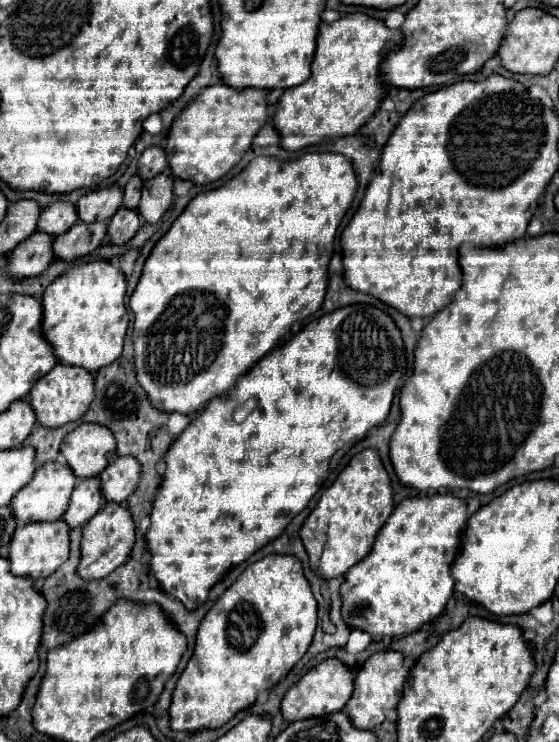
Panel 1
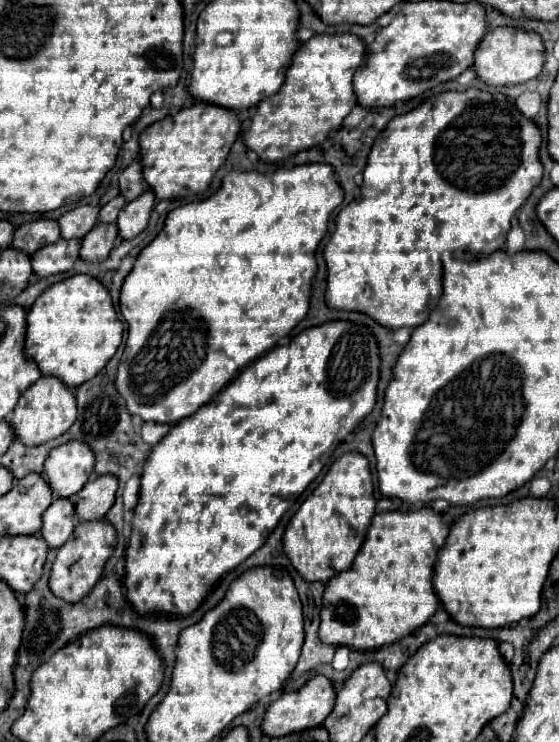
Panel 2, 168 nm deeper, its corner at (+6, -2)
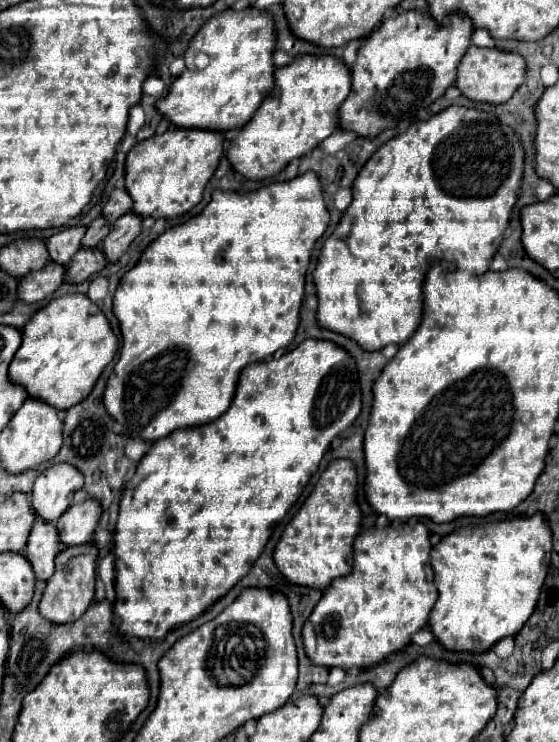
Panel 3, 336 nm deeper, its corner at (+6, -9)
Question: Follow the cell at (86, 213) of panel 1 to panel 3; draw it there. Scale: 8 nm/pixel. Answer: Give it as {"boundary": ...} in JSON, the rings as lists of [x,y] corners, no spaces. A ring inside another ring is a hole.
{"boundary":[[[76,226],[76,228],[64,228],[54,236],[50,236],[46,240],[50,260],[58,262],[60,266],[66,266],[70,258],[80,250],[80,240],[84,232],[86,232],[84,226]]]}

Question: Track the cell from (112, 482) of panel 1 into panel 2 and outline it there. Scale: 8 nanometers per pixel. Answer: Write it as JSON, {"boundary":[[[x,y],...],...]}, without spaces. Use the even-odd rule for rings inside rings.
{"boundary":[[[100,475],[92,481],[88,481],[82,491],[74,497],[76,513],[80,521],[92,521],[92,519],[104,519],[108,509],[114,505],[118,489],[118,479],[114,475]]]}

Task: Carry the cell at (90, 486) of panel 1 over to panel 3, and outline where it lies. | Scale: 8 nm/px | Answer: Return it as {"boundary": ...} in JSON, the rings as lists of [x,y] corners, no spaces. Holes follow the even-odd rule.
{"boundary":[[[34,522],[26,542],[26,558],[32,564],[36,580],[48,580],[54,574],[54,558],[58,554],[58,530],[50,522]]]}

